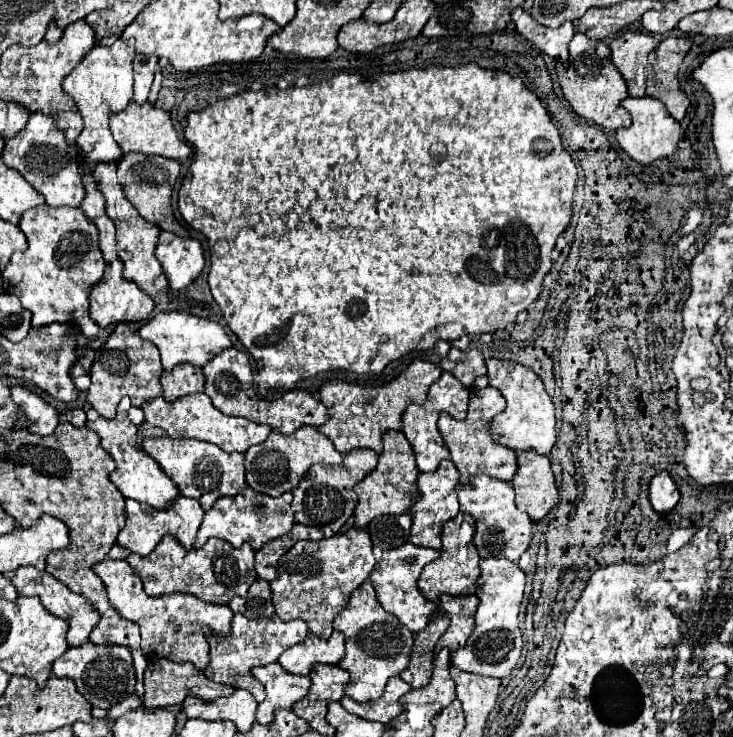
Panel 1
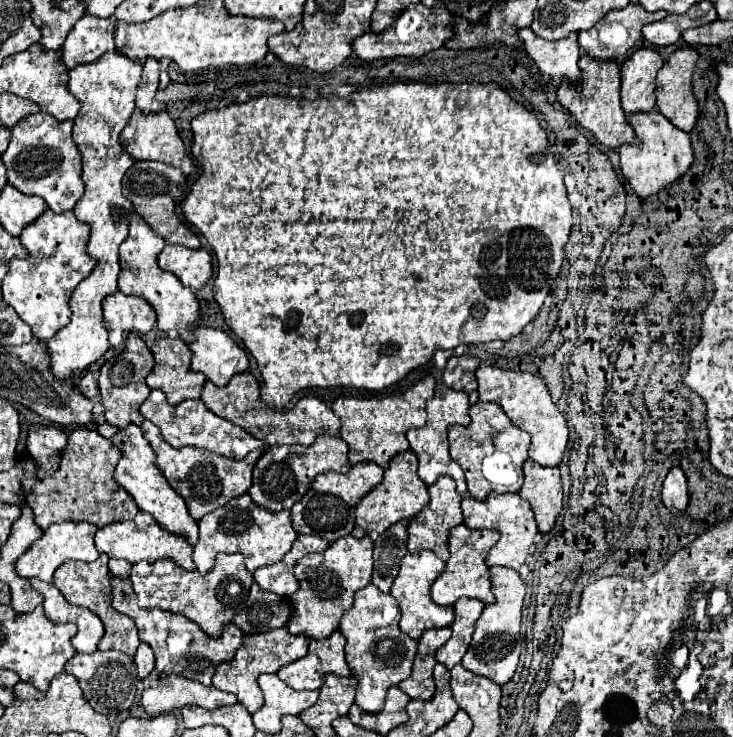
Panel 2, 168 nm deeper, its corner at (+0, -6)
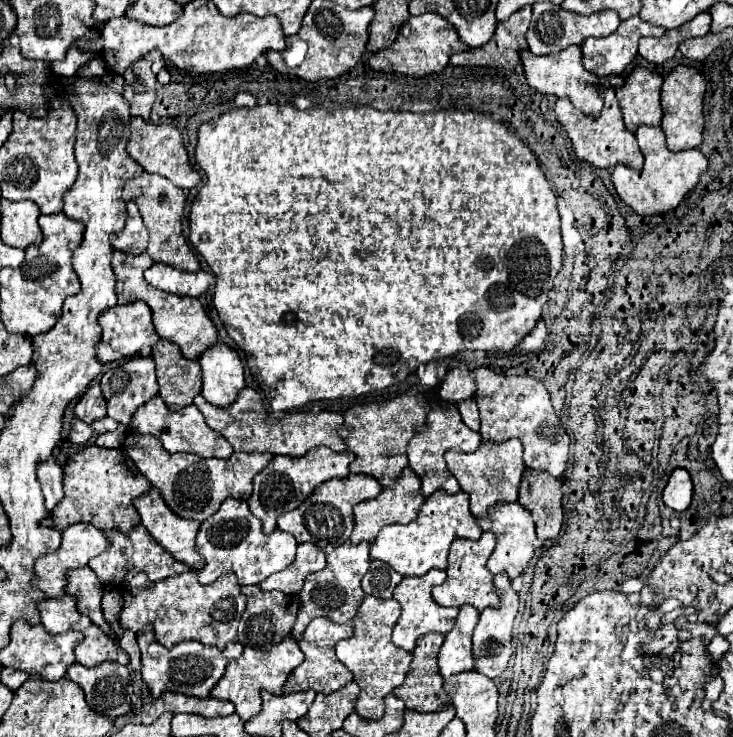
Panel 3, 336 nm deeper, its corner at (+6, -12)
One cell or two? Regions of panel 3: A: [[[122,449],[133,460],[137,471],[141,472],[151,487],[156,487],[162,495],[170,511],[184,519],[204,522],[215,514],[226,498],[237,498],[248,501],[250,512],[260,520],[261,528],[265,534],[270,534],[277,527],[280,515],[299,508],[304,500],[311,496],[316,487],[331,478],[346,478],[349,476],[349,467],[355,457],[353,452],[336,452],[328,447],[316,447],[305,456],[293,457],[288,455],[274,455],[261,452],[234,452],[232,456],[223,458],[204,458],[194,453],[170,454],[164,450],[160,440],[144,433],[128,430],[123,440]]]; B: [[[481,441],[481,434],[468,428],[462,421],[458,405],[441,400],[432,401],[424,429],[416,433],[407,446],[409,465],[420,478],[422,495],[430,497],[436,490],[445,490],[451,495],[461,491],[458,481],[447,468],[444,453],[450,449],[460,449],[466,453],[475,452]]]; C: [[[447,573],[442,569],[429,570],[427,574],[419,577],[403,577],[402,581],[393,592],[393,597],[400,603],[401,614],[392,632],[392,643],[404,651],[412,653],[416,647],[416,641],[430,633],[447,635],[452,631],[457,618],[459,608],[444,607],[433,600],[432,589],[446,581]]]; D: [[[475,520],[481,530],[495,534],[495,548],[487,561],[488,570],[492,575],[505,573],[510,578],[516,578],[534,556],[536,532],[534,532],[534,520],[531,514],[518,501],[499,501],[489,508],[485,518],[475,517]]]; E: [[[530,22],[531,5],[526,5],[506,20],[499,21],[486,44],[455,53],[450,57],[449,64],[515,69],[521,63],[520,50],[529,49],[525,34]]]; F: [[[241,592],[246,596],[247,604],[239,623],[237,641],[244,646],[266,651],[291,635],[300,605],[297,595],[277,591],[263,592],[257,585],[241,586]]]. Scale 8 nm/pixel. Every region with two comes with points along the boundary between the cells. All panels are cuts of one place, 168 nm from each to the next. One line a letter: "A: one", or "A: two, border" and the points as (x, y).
A: two, border (275, 455), (252, 479), (252, 489), (247, 498), (248, 500)
B: one
C: one
D: one
E: one
F: one

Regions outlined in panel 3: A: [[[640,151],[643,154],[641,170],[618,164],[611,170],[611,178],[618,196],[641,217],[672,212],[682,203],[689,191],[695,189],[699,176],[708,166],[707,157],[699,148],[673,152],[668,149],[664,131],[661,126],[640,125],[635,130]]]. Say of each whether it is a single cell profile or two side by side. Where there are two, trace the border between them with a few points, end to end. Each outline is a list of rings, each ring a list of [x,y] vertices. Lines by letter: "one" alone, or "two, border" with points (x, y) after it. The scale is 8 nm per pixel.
A: one

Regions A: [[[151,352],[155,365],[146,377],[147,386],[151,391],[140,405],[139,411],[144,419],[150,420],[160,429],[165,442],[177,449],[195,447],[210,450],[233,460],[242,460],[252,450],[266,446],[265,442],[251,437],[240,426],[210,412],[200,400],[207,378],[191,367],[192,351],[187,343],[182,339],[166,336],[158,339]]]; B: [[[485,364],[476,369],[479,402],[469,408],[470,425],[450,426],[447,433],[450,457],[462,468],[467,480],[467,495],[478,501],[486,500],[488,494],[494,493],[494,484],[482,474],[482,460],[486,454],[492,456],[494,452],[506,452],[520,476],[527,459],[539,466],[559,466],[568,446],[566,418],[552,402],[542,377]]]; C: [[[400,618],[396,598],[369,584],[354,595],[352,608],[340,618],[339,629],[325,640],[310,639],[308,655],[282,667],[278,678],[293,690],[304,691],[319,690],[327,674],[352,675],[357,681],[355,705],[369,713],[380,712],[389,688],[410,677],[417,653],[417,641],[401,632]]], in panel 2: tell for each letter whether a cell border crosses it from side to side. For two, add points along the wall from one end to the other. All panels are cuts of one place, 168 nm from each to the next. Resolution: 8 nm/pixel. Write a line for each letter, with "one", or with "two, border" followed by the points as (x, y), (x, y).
A: two, border (151, 390), (155, 388), (160, 389), (166, 399), (173, 404), (189, 398), (199, 399)
B: two, border (479, 401), (491, 401), (494, 403), (515, 425), (530, 437), (528, 446), (529, 458)
C: two, border (339, 629), (345, 641), (344, 659), (352, 674)

